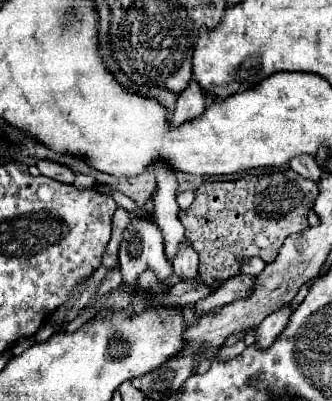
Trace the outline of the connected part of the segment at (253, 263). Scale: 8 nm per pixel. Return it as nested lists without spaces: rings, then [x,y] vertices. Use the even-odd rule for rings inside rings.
[[[250,257],[242,263],[242,273],[262,273],[266,267],[266,261],[262,261],[260,257]]]

